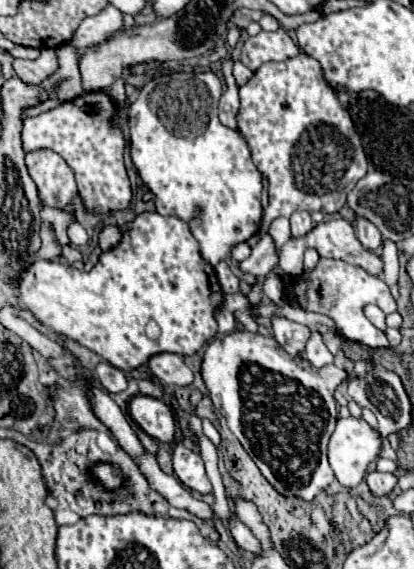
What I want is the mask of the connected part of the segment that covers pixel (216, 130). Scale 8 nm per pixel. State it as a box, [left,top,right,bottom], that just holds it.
[128,72,262,266]

